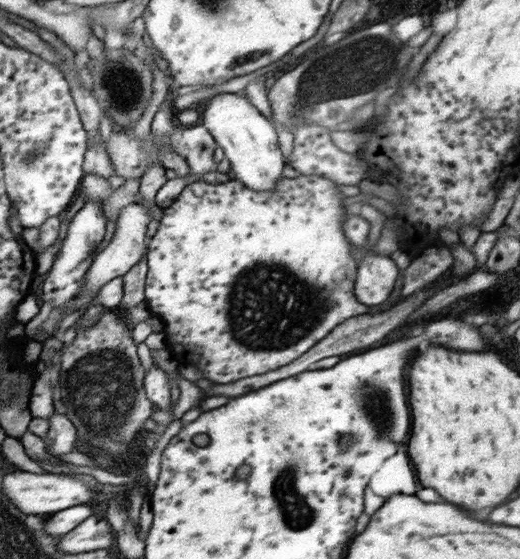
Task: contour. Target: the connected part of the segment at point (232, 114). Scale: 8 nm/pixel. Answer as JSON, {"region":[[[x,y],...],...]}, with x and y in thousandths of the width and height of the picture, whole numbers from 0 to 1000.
{"region":[[[454,166],[413,168],[392,179],[388,191],[387,222],[398,227],[423,259],[431,284],[440,290],[440,304],[452,311],[450,322],[492,343],[527,340],[531,326],[542,315],[548,286],[542,286],[542,272],[535,268],[525,222],[481,186],[473,172]]]}

